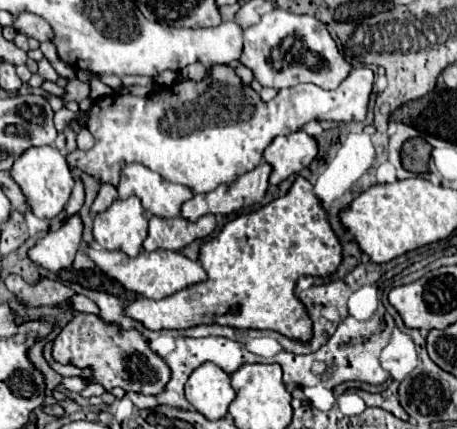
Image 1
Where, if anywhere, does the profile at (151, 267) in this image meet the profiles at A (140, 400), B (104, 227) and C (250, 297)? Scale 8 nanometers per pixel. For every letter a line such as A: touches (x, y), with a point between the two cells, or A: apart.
A: apart
B: touches (119, 250)
C: touches (183, 288)

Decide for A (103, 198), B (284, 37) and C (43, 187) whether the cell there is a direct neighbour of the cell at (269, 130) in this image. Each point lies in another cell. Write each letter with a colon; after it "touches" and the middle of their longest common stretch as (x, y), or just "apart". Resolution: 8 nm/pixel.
A: touches (109, 184)
B: touches (317, 84)
C: touches (68, 164)

